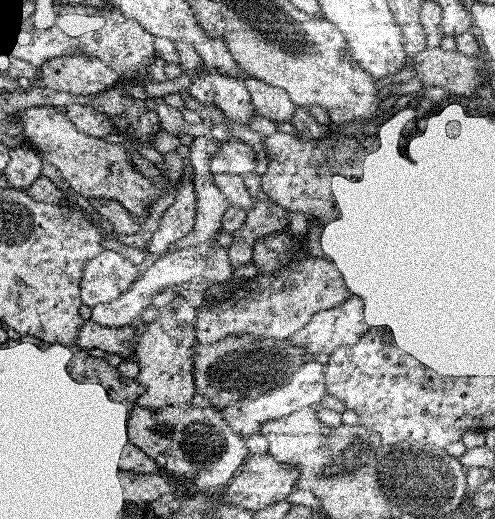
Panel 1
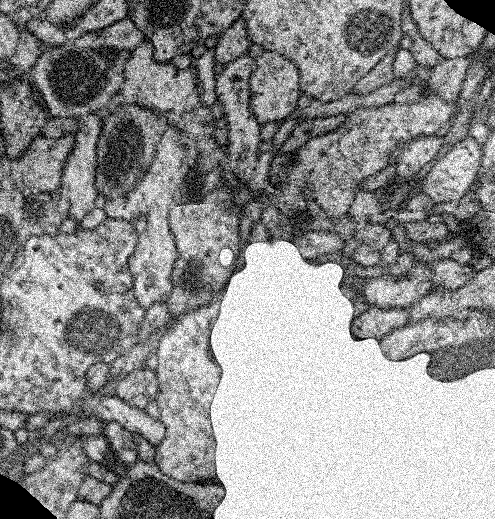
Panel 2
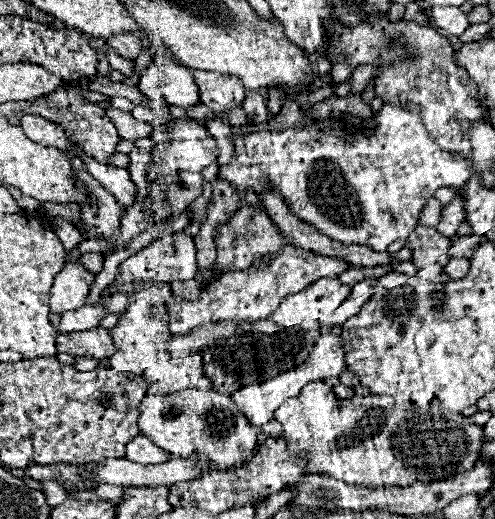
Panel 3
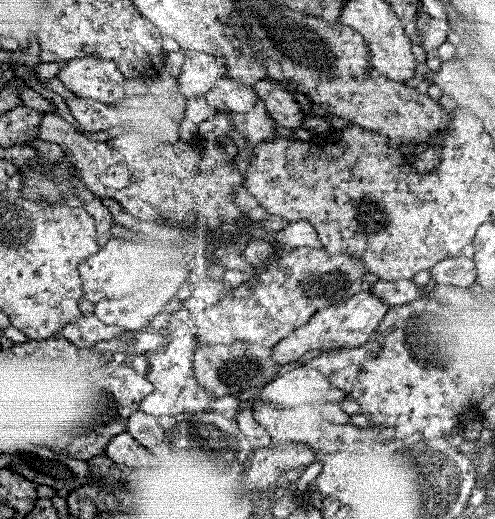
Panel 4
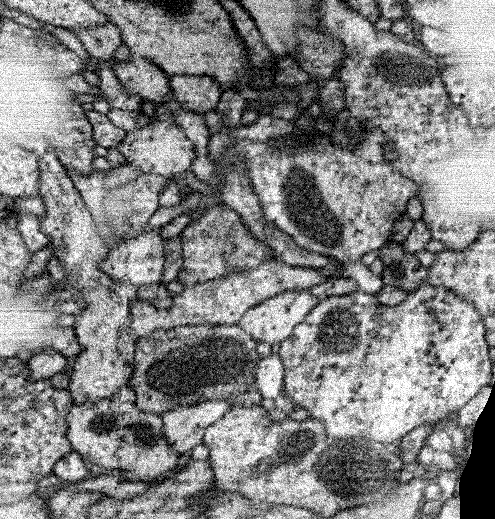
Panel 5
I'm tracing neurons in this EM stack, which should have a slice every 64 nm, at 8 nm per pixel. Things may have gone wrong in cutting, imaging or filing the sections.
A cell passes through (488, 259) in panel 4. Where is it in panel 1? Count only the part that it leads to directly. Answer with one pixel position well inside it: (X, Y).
(417, 377)

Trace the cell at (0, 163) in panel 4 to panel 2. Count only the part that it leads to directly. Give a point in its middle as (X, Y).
(422, 52)

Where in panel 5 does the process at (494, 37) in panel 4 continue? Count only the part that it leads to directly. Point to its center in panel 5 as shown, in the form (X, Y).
(436, 41)

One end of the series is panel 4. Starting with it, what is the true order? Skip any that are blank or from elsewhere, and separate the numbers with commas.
4, 2, 1, 3, 5

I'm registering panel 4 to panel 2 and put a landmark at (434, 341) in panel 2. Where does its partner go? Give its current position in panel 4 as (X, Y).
(262, 45)

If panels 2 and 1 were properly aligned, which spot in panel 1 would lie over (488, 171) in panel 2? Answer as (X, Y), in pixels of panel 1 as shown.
(66, 49)

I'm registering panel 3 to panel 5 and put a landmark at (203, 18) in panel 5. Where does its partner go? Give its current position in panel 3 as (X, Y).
(221, 11)

